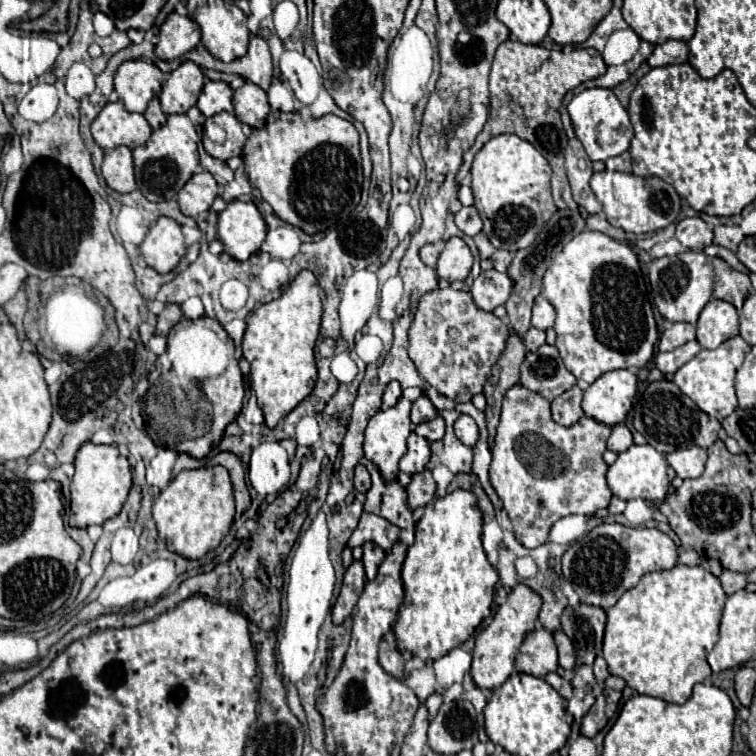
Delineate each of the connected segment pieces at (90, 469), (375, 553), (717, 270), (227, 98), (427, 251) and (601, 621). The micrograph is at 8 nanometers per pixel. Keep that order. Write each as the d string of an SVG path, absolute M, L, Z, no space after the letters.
M86 442L74 460L76 474L72 478L72 498L70 498L70 526L74 528L88 528L90 524L104 524L106 520L114 518L122 504L126 502L126 496L132 486L132 472L130 462L126 456L118 452L116 446L96 446L92 442Z
M366 542L364 546L364 556L362 556L362 562L364 562L364 568L366 568L366 578L372 580L376 576L376 570L380 566L380 562L384 560L386 552L380 550L380 546L376 546L374 542Z
M722 258L714 260L714 274L714 298L732 302L740 310L750 290L748 274L734 270Z
M208 80L202 88L202 94L198 98L200 112L208 118L218 112L234 112L232 106L232 88L226 82L212 82Z
M426 244L422 250L420 250L420 258L424 264L428 266L434 266L436 264L436 258L438 258L438 250L434 244Z
M580 604L566 608L562 614L562 630L572 640L576 650L576 668L594 664L594 658L602 652L602 638L606 628L606 612L596 606Z

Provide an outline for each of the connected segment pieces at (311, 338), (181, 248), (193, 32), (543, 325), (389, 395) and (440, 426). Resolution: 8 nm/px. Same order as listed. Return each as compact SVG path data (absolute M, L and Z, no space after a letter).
M302 270L282 292L280 298L262 304L246 324L242 352L250 364L250 384L264 412L268 428L276 428L284 416L296 408L316 384L314 344L320 332L322 302L318 282L310 270Z
M158 218L140 244L140 252L146 264L152 266L156 272L166 274L174 270L186 252L180 224L172 218Z
M172 12L160 26L156 56L160 60L174 60L194 50L198 42L200 42L200 26L192 18Z
M538 296L532 308L532 326L538 330L546 330L552 324L554 324L554 306L544 296Z
M392 380L392 382L386 386L384 396L382 396L382 400L384 400L384 408L394 406L394 404L398 402L400 396L402 396L402 386L400 386L396 380Z
M436 416L434 420L428 420L428 422L422 422L416 426L414 430L418 436L426 438L428 442L436 442L444 436L444 418L442 416Z

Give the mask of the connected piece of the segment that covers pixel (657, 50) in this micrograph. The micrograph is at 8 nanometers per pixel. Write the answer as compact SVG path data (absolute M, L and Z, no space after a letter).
M666 40L664 44L654 46L648 64L654 66L668 66L668 64L684 64L688 60L688 44L682 40Z

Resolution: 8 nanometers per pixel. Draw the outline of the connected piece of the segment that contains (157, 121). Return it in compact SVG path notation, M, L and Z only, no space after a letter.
M152 98L152 100L150 100L150 104L148 104L144 116L146 116L146 120L150 122L150 126L152 126L154 130L160 128L160 126L166 122L166 114L162 112L162 108L160 108L160 100L158 100L158 98Z

